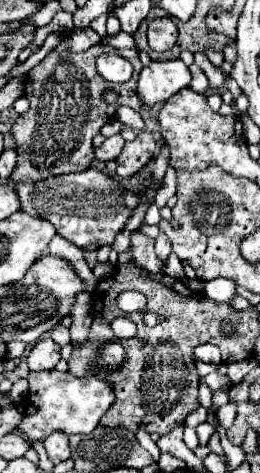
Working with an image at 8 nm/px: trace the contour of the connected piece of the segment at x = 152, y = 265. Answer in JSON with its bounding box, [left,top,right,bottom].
[128,231,164,273]

